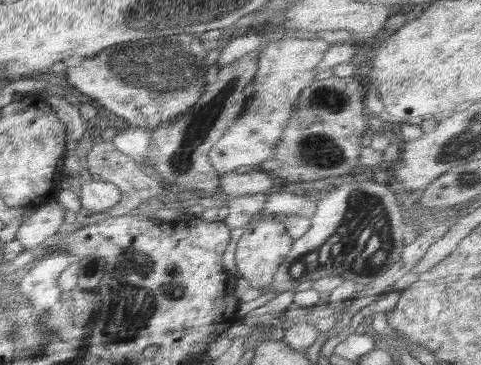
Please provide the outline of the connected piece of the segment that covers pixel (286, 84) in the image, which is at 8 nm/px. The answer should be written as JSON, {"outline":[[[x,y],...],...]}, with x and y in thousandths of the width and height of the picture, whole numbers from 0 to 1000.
{"outline":[[[597,101],[555,112],[555,129],[536,162],[538,184],[528,205],[524,263],[503,290],[497,323],[472,351],[455,392],[437,408],[432,441],[453,479],[486,471],[501,455],[534,463],[534,455],[568,430],[568,408],[597,332],[605,326],[617,266],[628,244],[655,222],[661,203],[655,184],[663,178],[678,137],[680,123],[661,107]]]}

